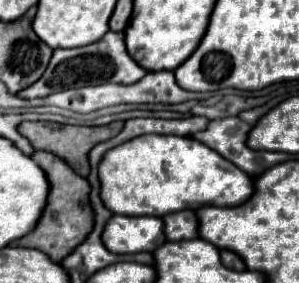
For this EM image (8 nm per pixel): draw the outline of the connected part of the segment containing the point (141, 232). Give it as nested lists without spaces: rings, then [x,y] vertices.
[[[112,216],[108,220],[108,224],[104,226],[102,232],[102,242],[104,246],[114,252],[114,254],[136,254],[136,252],[152,252],[156,250],[160,244],[166,242],[166,236],[162,232],[164,224],[160,218],[154,216],[138,216],[138,218],[130,218],[130,216]]]

